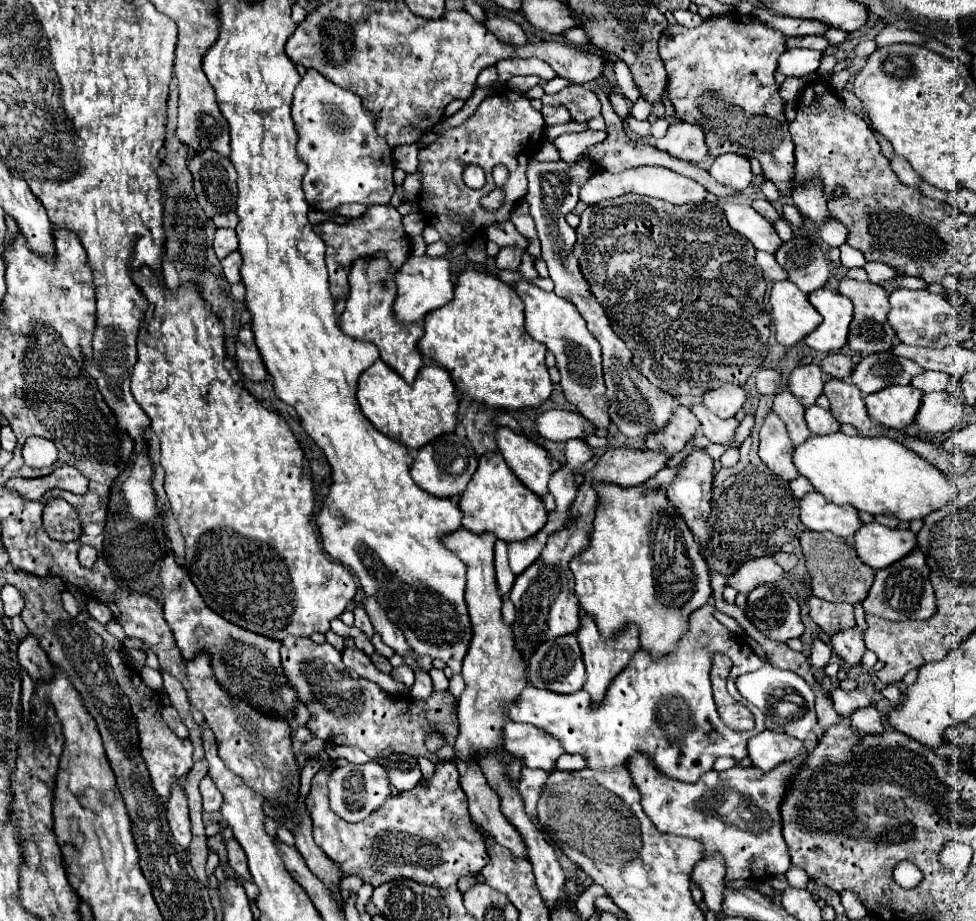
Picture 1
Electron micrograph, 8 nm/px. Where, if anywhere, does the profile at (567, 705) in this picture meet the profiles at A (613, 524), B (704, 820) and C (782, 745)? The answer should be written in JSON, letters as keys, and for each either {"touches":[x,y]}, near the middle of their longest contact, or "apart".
{"A":{"touches":[679,638]},"B":{"touches":[663,774]},"C":{"touches":[751,738]}}

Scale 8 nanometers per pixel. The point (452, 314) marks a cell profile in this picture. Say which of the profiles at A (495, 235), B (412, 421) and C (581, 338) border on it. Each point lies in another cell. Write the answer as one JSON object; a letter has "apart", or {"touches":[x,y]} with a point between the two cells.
{"A":"apart","B":{"touches":[448,374]},"C":{"touches":[524,321]}}

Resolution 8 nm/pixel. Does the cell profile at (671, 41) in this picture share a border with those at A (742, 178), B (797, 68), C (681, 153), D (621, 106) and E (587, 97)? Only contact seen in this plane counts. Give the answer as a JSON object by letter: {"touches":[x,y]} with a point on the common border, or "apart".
{"A":{"touches":[733,153]},"B":{"touches":[779,58]},"C":{"touches":[701,129]},"D":"apart","E":"apart"}

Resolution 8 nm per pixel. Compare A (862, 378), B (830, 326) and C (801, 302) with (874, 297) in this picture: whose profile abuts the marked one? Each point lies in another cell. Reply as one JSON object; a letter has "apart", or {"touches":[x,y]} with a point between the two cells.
{"A":{"touches":[879,352]},"B":{"touches":[852,313]},"C":"apart"}

